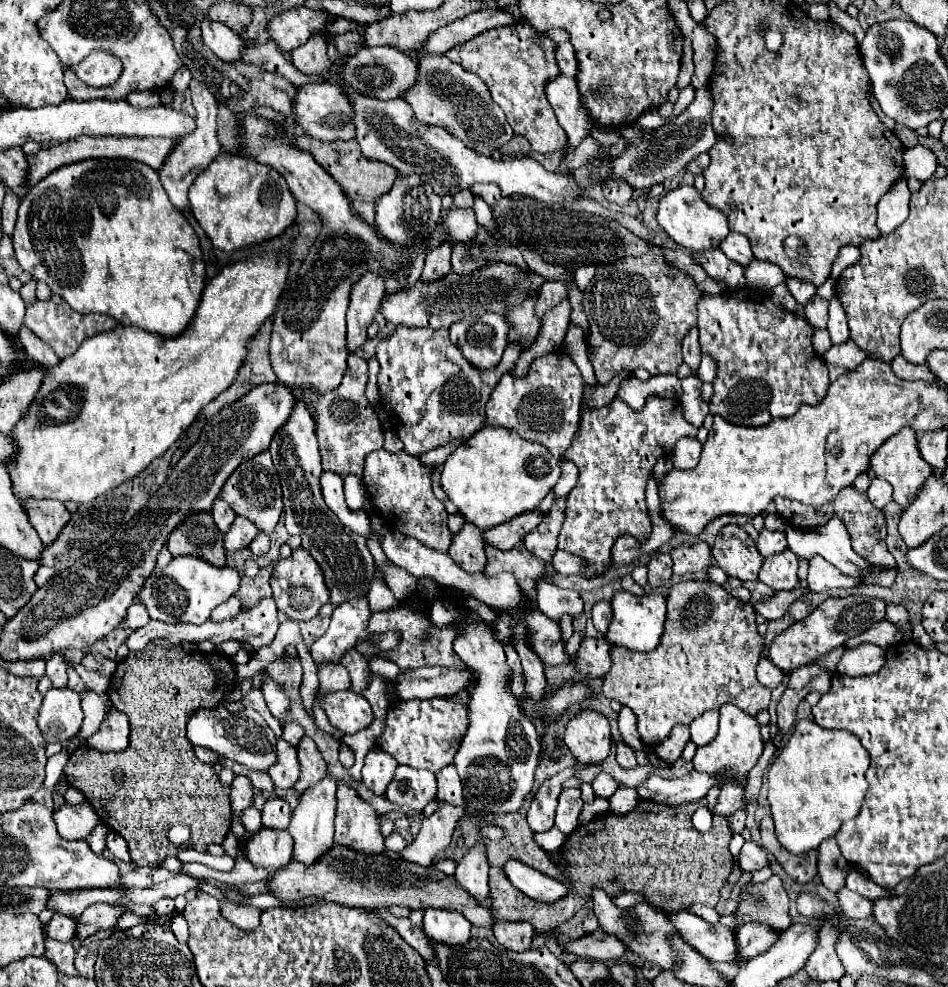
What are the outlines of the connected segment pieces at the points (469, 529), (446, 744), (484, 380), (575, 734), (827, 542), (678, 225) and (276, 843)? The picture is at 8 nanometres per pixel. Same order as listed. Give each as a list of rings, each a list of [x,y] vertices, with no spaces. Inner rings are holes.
[[[467,522],[463,530],[453,536],[449,556],[461,570],[469,574],[483,572],[487,558],[485,558],[485,542],[483,542],[481,530]]]
[[[409,700],[389,706],[385,716],[385,728],[377,738],[377,746],[395,756],[399,764],[409,768],[421,768],[439,772],[453,764],[453,756],[459,750],[459,742],[469,728],[469,706],[449,700]]]
[[[399,326],[393,334],[379,340],[377,360],[381,364],[381,406],[393,422],[393,430],[403,440],[405,452],[421,456],[423,452],[439,448],[449,440],[473,436],[485,424],[481,412],[483,404],[499,378],[515,366],[519,354],[519,348],[511,344],[495,370],[477,370],[463,358],[459,348],[451,344],[447,328],[431,330]]]
[[[593,710],[579,712],[569,720],[565,744],[581,764],[599,764],[609,756],[611,732],[605,716]]]
[[[831,518],[827,524],[823,526],[815,526],[809,530],[797,530],[797,528],[787,528],[787,542],[789,548],[799,556],[799,558],[811,558],[815,554],[823,556],[827,562],[831,562],[833,566],[837,566],[843,574],[849,574],[853,578],[859,578],[865,584],[879,584],[879,586],[893,586],[895,582],[895,574],[897,570],[875,570],[875,566],[867,566],[867,562],[863,562],[863,558],[859,558],[859,554],[855,554],[851,550],[851,538],[849,532],[845,528],[845,524],[839,518]]]
[[[679,186],[677,190],[663,194],[661,204],[659,204],[659,212],[657,212],[657,222],[669,234],[669,238],[673,242],[677,242],[679,246],[693,250],[693,252],[705,252],[711,248],[719,248],[719,244],[729,234],[727,216],[721,210],[711,208],[701,198],[701,192],[695,186]]]
[[[261,828],[247,840],[247,856],[255,868],[281,870],[291,862],[291,834]]]

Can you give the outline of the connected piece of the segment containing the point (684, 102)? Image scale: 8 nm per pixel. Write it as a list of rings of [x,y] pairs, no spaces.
[[[691,85],[679,91],[679,96],[676,103],[674,104],[673,116],[670,119],[670,123],[673,123],[673,120],[677,119],[677,116],[679,116],[680,112],[685,110],[687,108],[686,106],[693,102],[695,99],[695,94],[696,89]]]

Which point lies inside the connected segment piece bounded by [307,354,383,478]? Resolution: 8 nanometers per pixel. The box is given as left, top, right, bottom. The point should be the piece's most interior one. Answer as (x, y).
(348, 429)

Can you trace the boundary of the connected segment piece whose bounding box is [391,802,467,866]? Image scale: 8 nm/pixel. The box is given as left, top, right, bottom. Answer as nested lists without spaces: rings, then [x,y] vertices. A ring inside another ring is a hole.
[[[439,802],[437,812],[429,818],[423,818],[421,830],[413,842],[401,852],[391,852],[391,858],[419,866],[431,866],[433,858],[449,846],[453,830],[465,810],[467,806],[443,806],[443,802]]]

